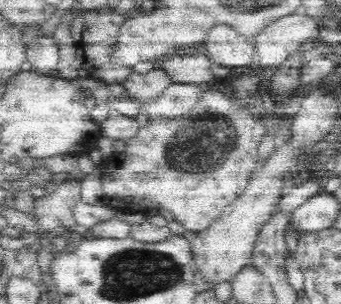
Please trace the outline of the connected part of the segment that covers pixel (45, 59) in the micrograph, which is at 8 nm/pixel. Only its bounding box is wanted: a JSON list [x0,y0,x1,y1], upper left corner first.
[18,23,60,74]

